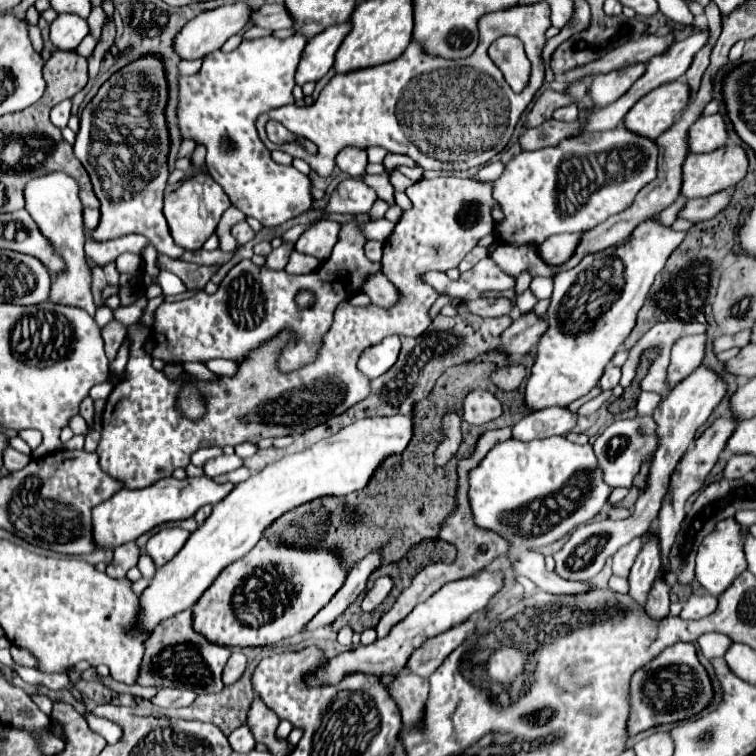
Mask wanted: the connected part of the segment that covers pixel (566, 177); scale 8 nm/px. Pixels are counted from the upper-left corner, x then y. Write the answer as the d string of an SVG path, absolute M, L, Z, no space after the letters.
M617 125L617 129L609 129L605 133L589 133L589 137L577 137L577 141L561 141L555 147L545 147L541 151L523 151L513 157L503 175L493 181L493 197L501 203L505 219L495 225L495 231L503 243L541 245L547 237L555 233L579 233L589 231L595 225L603 223L615 213L625 211L635 195L649 181L657 177L657 143L641 137L625 125Z

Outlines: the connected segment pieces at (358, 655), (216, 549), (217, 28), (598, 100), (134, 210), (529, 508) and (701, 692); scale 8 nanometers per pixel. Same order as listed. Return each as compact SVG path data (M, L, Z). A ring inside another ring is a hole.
M483 569L483 571L479 571L471 577L465 577L465 579L451 581L451 583L443 585L433 597L429 597L425 603L417 605L401 623L397 623L385 639L377 639L371 645L365 645L365 647L359 647L355 651L347 651L347 653L341 653L341 655L329 659L329 663L317 671L317 675L315 675L317 683L323 683L323 681L339 683L343 675L353 673L353 671L373 673L373 675L379 675L379 677L401 673L409 655L427 637L435 637L435 635L451 629L451 627L463 623L471 615L477 615L477 613L485 611L489 601L503 589L503 585L505 585L503 573L501 571L487 571L487 569Z
M411 415L365 417L313 447L287 455L267 465L261 473L239 483L223 501L213 507L209 519L187 539L187 545L163 567L157 569L151 585L141 593L141 629L153 631L163 619L189 609L233 561L247 555L263 537L265 529L283 513L319 497L341 497L363 489L383 459L403 453L413 437Z
M233 3L233 5L223 5L217 7L213 11L205 11L201 15L197 15L195 19L191 19L185 29L177 35L175 39L175 49L179 51L179 55L183 59L199 59L199 57L207 57L209 53L221 49L221 45L231 37L237 35L241 29L247 27L249 23L249 13L253 9L247 3Z
M637 63L605 75L597 75L589 87L589 95L597 107L605 107L617 101L623 93L627 93L633 81L637 81L643 73L645 73L645 63Z
M145 53L113 73L97 95L81 111L81 125L75 141L75 155L87 169L95 195L101 201L101 223L91 237L109 241L123 235L139 233L167 257L179 257L185 249L173 243L163 217L163 193L169 179L169 127L165 107L169 87L163 57Z
M565 437L533 439L525 443L523 441L499 443L487 453L487 457L479 463L479 467L471 471L469 481L471 481L469 499L475 523L481 525L483 529L497 531L499 535L509 539L511 545L517 549L543 547L571 533L579 525L591 521L603 509L603 505L609 499L609 493L613 491L603 481L603 473L601 467L597 465L593 447L589 443L575 445Z
M675 643L649 661L631 679L631 719L629 735L637 735L657 725L679 723L697 717L713 701L713 685L707 669L697 659L693 643Z

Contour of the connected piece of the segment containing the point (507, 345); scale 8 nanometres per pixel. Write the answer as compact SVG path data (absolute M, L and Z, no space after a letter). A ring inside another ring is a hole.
M535 311L519 315L513 325L501 335L501 345L505 353L511 357L521 357L531 351L531 347L537 345L537 341L545 335L545 319L539 317Z

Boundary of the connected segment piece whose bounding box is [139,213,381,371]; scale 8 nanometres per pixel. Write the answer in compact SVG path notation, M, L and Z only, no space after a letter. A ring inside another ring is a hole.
M359 213L355 215L353 221L349 223L341 223L341 235L337 239L337 245L329 257L329 261L325 261L315 273L305 275L292 275L285 271L275 271L269 267L257 267L253 261L241 261L237 263L227 277L221 281L217 293L207 295L207 293L195 293L191 299L179 301L179 303L163 303L163 297L155 297L147 301L147 309L139 319L139 325L145 329L151 330L155 317L155 351L153 357L167 361L177 361L177 363L185 363L185 361L207 361L207 359L215 359L215 357L223 357L223 359L243 359L251 349L255 349L257 345L261 345L263 341L271 339L273 335L277 335L281 329L291 327L295 334L294 341L290 342L279 359L279 367L285 371L291 369L299 369L307 363L311 363L317 355L317 349L321 345L323 335L329 331L329 325L333 323L333 311L335 307L343 301L349 299L353 293L361 291L361 285L365 283L367 273L375 273L381 269L379 263L373 263L365 257L363 253L363 245L367 243L367 237L363 233L363 225L369 223L371 217L369 213ZM310 290L317 295L317 303L315 307L309 309L299 309L295 305L295 295L297 291Z

